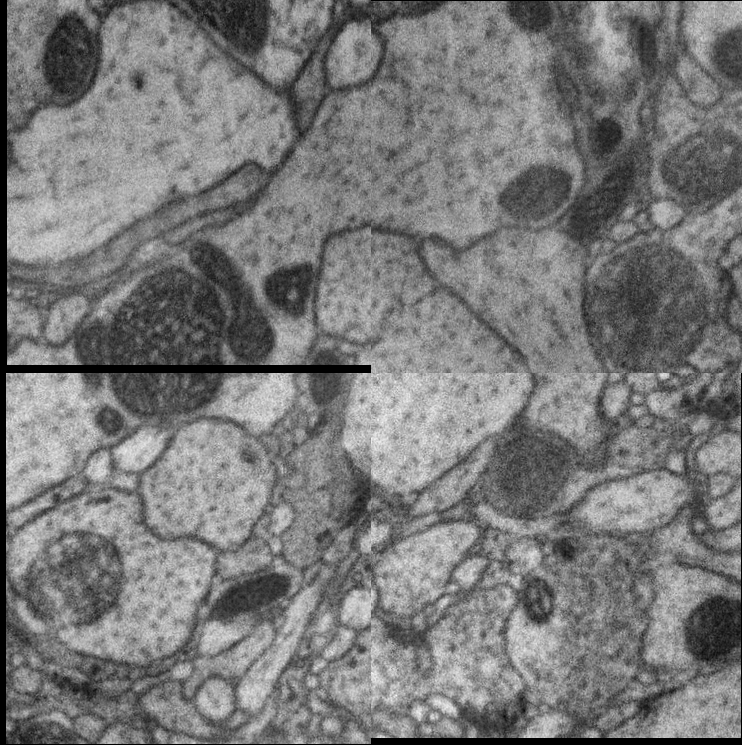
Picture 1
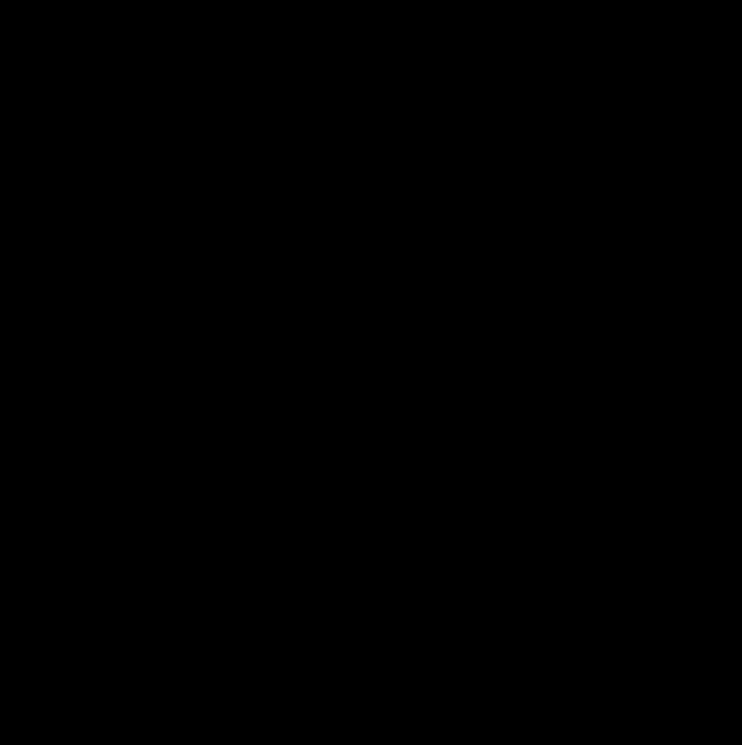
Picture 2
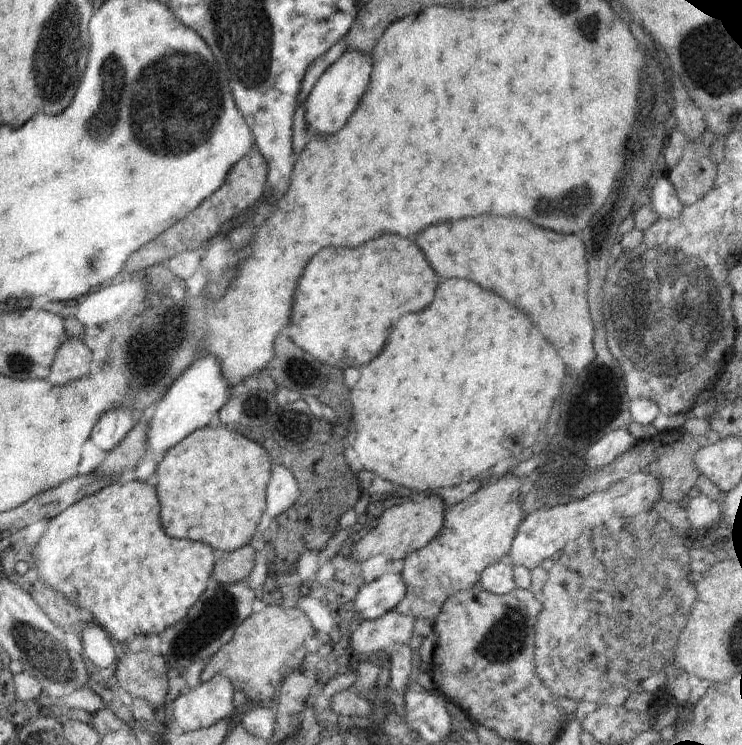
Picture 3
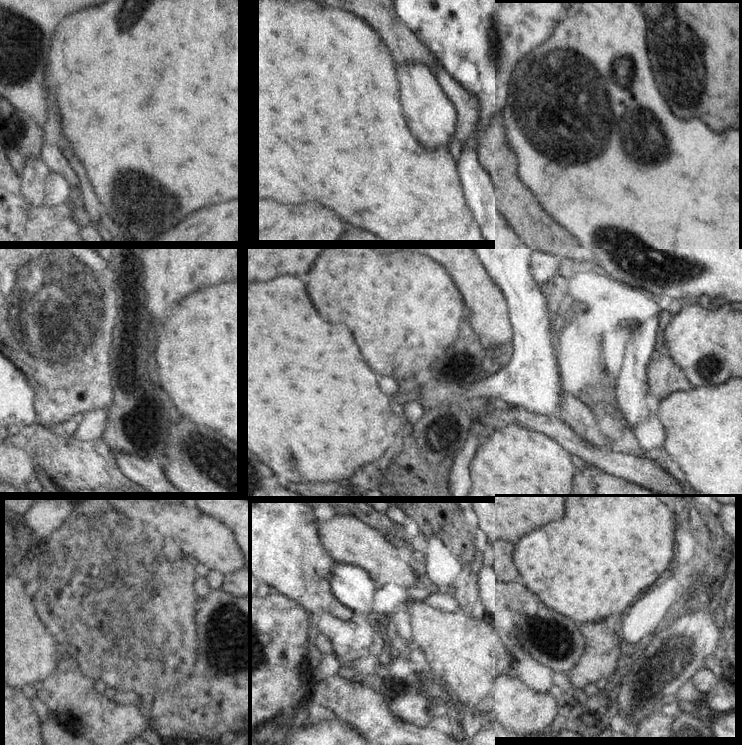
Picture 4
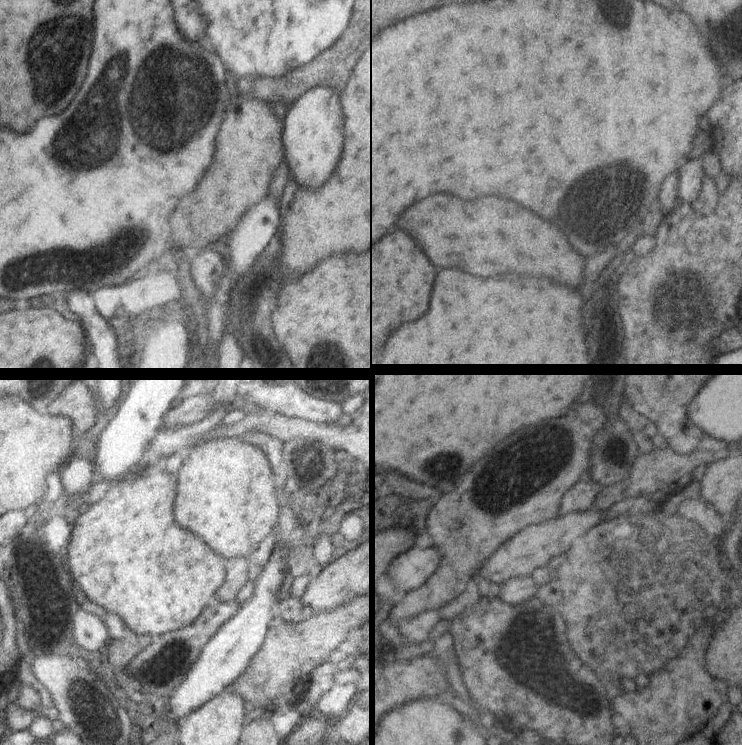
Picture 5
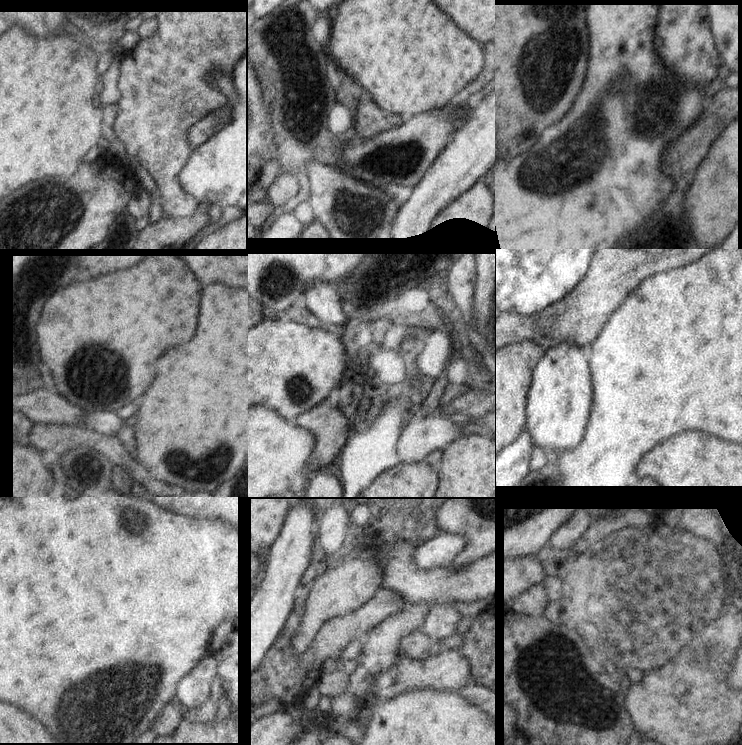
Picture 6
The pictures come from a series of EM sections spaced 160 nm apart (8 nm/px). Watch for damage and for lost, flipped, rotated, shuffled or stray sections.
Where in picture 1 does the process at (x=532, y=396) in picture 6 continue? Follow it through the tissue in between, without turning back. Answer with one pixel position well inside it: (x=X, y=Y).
(x=361, y=47)

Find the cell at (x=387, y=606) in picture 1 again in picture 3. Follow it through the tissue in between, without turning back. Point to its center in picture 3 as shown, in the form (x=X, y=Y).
(x=479, y=531)

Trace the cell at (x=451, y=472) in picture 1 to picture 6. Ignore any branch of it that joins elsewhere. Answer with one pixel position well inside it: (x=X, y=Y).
(x=337, y=592)

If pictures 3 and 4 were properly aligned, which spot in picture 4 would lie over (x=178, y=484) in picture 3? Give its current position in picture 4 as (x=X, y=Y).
(x=562, y=481)

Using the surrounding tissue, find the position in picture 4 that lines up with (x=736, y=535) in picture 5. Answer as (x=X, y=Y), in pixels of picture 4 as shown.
(x=13, y=535)

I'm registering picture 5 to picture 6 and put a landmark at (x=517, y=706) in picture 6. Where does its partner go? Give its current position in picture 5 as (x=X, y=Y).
(x=511, y=697)

